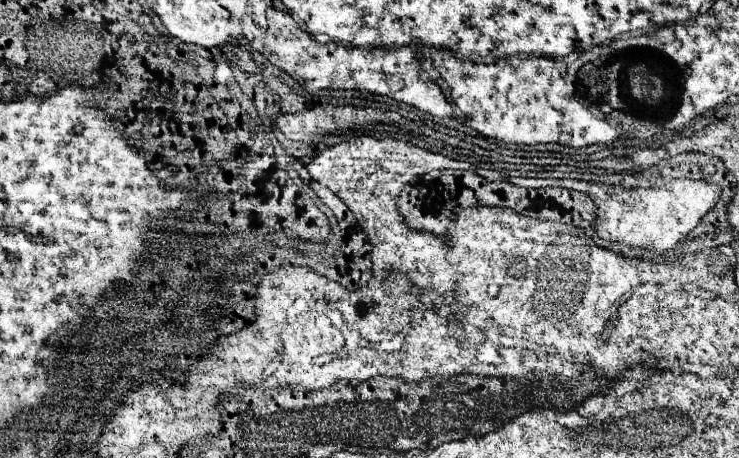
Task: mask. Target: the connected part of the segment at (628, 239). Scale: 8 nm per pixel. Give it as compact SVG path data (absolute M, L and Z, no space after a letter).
M508 177L507 180L527 189L560 187L583 192L597 208L593 230L599 238L655 254L671 252L675 244L681 242L687 232L691 232L697 222L717 204L721 194L715 184L705 180L671 180L661 188L623 188L584 180L529 180L527 177Z

